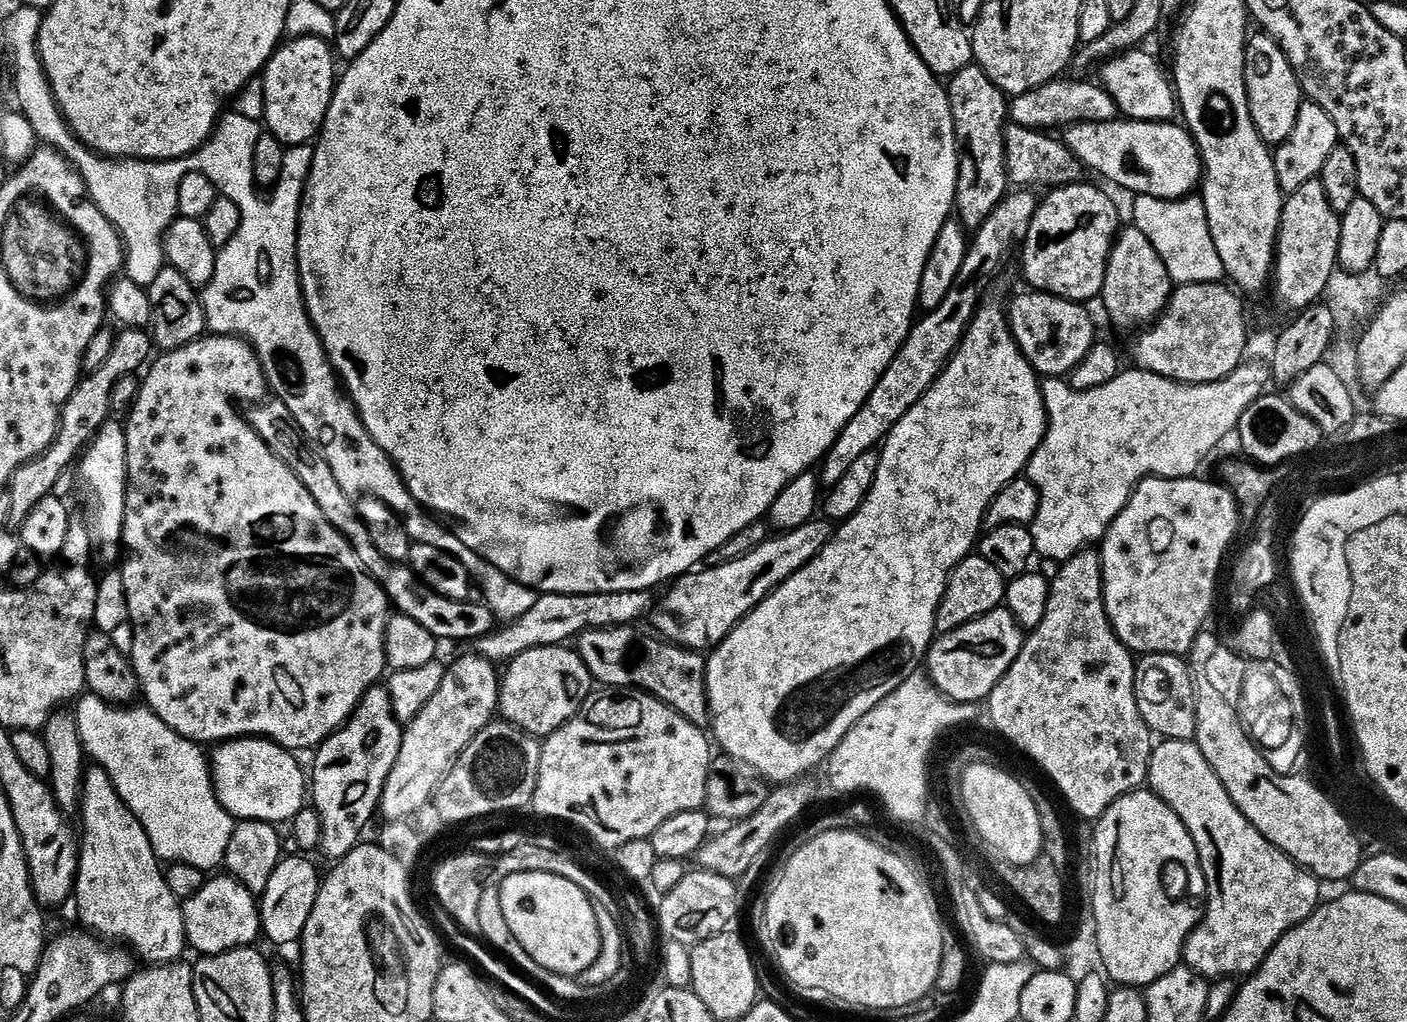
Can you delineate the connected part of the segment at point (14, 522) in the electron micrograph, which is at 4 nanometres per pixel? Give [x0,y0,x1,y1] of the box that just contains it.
[6,328,154,529]

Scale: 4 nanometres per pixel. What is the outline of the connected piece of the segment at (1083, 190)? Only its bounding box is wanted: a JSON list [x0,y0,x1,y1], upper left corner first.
[1022,182,1121,302]

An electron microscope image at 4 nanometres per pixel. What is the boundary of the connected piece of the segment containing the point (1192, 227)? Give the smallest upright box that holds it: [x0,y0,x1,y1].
[1133,195,1225,285]

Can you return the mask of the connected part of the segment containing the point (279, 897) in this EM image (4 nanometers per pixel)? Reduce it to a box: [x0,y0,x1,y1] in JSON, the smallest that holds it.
[259,854,322,945]

